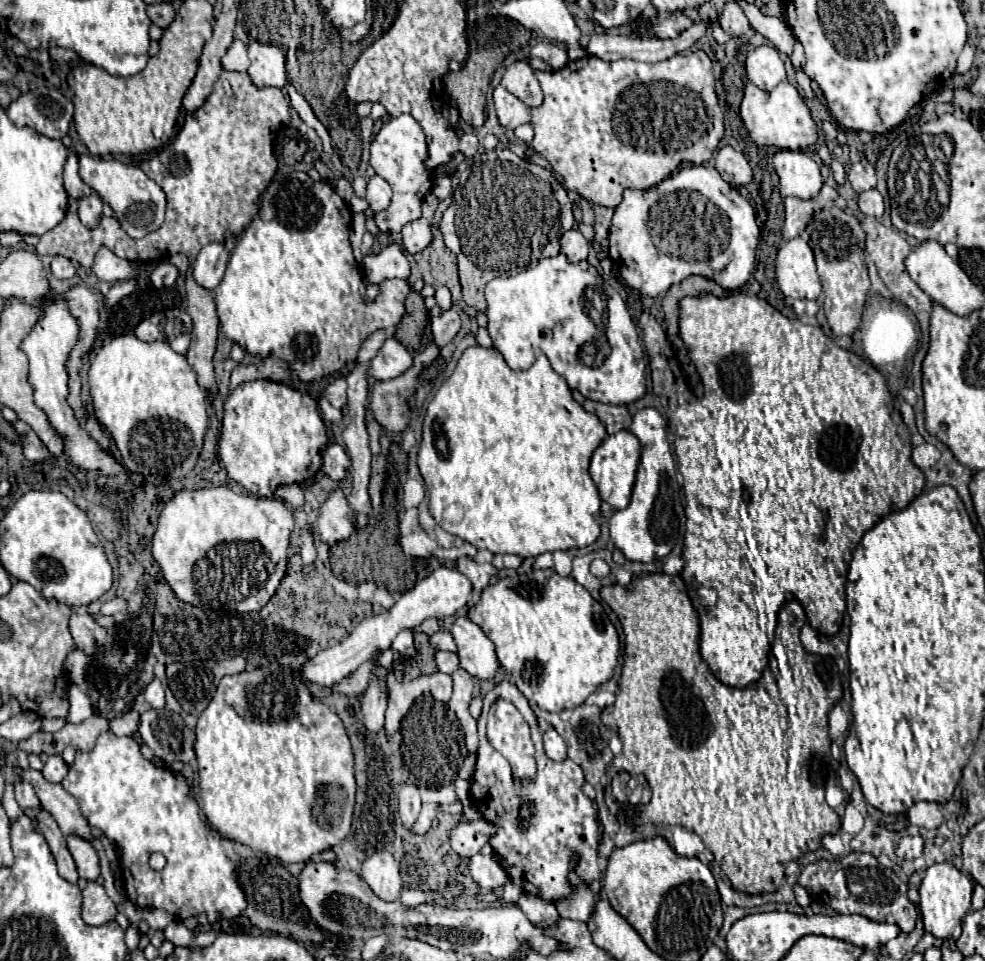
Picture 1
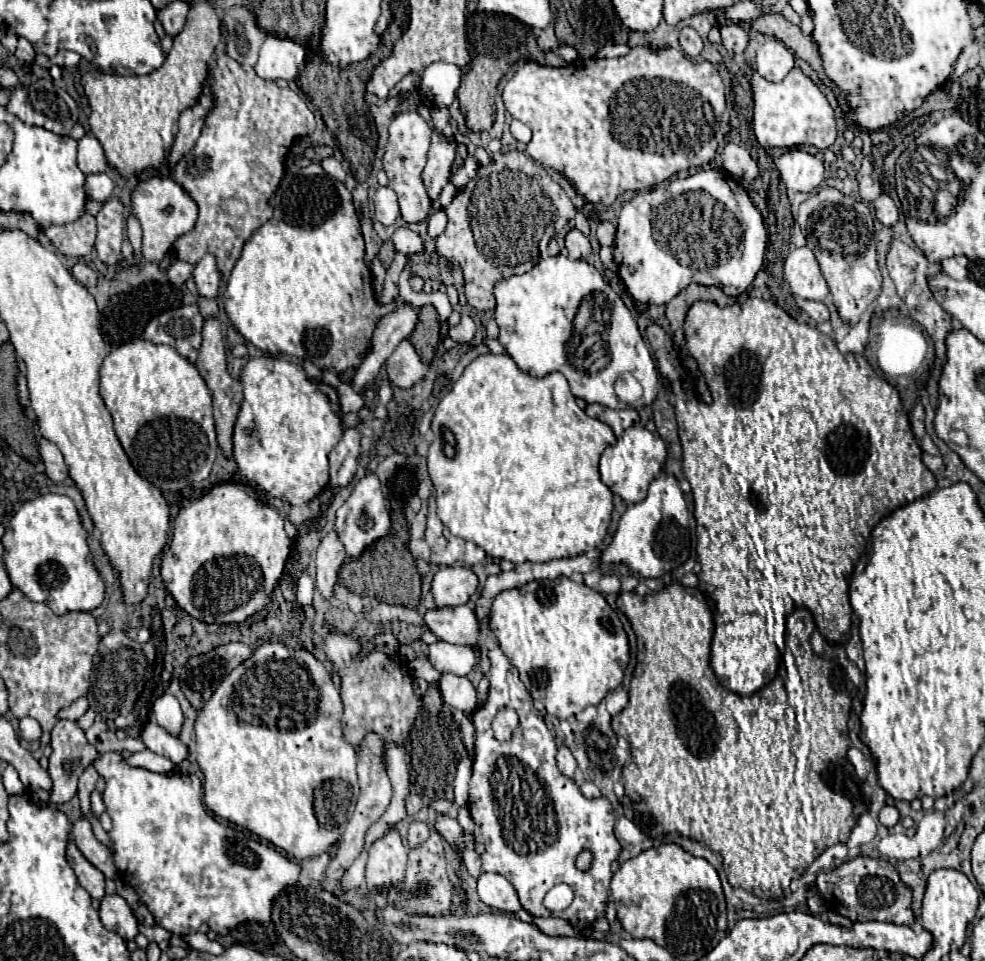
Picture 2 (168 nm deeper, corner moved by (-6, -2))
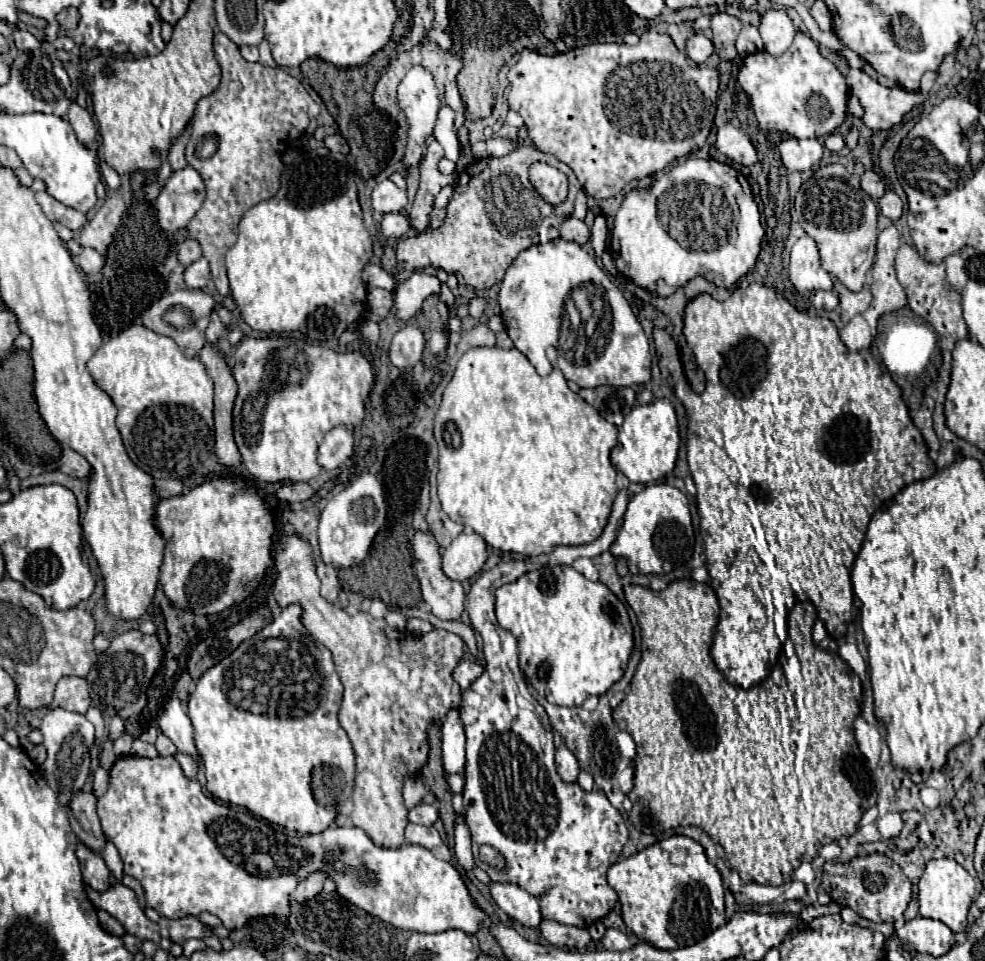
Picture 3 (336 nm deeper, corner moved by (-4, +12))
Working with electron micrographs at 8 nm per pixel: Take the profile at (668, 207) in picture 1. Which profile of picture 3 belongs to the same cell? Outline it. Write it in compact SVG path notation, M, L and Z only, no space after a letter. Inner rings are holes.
M688 157L658 175L658 181L646 191L626 193L614 219L610 255L616 269L638 287L658 297L670 297L694 277L704 277L718 287L732 287L754 267L762 237L764 229L748 181L730 165ZM716 189L724 191L732 213L714 213Z

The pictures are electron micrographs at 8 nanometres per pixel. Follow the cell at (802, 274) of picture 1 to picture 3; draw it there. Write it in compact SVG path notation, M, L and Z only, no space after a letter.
M808 235L800 237L792 251L790 251L790 263L788 263L788 277L792 285L798 289L798 293L810 293L810 291L832 291L832 275L824 271L820 265L820 255L814 239Z

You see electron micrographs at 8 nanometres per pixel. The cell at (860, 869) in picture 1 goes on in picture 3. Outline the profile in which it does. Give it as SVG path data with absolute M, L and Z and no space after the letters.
M874 853L868 857L856 857L848 865L826 863L822 875L822 887L832 897L834 903L854 909L860 917L874 923L902 923L902 913L906 911L912 897L912 883L902 873L902 869L886 855Z

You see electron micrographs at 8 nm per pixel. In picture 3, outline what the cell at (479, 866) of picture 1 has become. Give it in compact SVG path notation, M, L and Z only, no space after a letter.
M492 883L490 893L498 907L508 913L514 921L522 923L524 927L538 929L540 925L540 907L538 899L520 889L518 885L504 885L504 883Z

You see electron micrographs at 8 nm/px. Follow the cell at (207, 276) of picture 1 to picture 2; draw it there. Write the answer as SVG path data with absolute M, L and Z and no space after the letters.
M206 253L202 257L202 261L194 267L194 281L198 287L198 293L214 299L220 293L220 271L218 271L218 261L214 259L214 255Z

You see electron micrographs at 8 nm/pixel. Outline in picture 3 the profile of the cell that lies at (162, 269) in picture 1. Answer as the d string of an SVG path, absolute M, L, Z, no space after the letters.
M186 239L182 245L180 245L180 251L178 251L178 259L180 263L186 267L194 261L198 261L202 257L202 249L200 249L200 243L196 239Z

